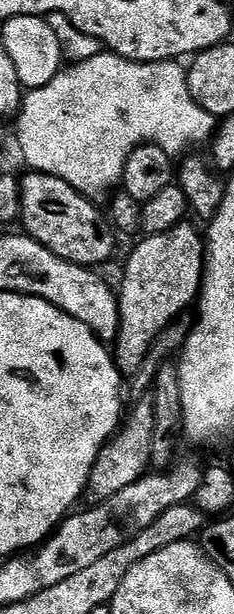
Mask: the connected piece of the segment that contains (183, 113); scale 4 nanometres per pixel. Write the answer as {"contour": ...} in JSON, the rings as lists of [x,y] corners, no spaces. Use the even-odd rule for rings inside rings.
{"contour":[[[104,50],[102,54],[96,54],[90,58],[86,58],[74,66],[65,67],[60,70],[56,77],[42,85],[38,89],[29,90],[23,95],[22,106],[16,116],[16,142],[18,150],[28,168],[48,168],[48,172],[52,176],[56,176],[58,180],[65,182],[73,182],[85,186],[84,184],[114,184],[117,185],[123,176],[126,162],[130,154],[139,146],[156,146],[160,150],[164,150],[171,158],[183,155],[190,146],[200,142],[207,143],[216,132],[218,120],[213,114],[195,101],[187,86],[187,69],[181,66],[177,61],[173,62],[132,62],[118,54]]]}

